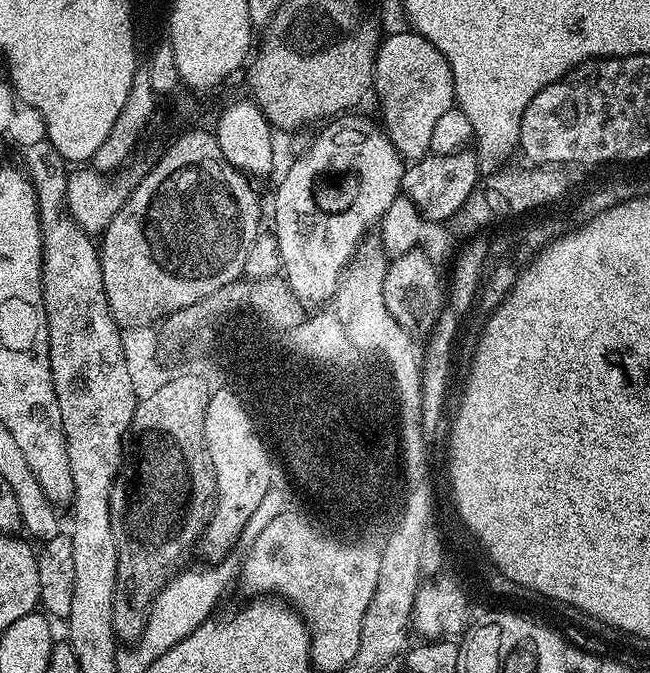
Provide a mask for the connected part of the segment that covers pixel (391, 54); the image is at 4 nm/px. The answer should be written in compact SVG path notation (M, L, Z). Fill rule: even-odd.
M415 31L389 33L377 49L373 89L381 97L382 124L397 152L403 159L412 162L423 159L431 151L430 137L434 134L435 123L446 110L455 105L453 76L448 59L428 39Z

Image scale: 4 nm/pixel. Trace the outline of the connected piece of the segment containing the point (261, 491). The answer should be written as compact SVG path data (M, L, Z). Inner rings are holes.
M217 397L216 404L206 408L208 414L208 444L211 444L212 458L219 473L217 479L216 509L208 520L198 541L199 551L204 551L209 561L215 562L229 551L236 539L244 536L246 522L250 522L254 510L262 503L262 498L273 491L272 458L270 448L253 435L254 427L248 421L240 405L234 398ZM228 548L228 549L227 549Z

